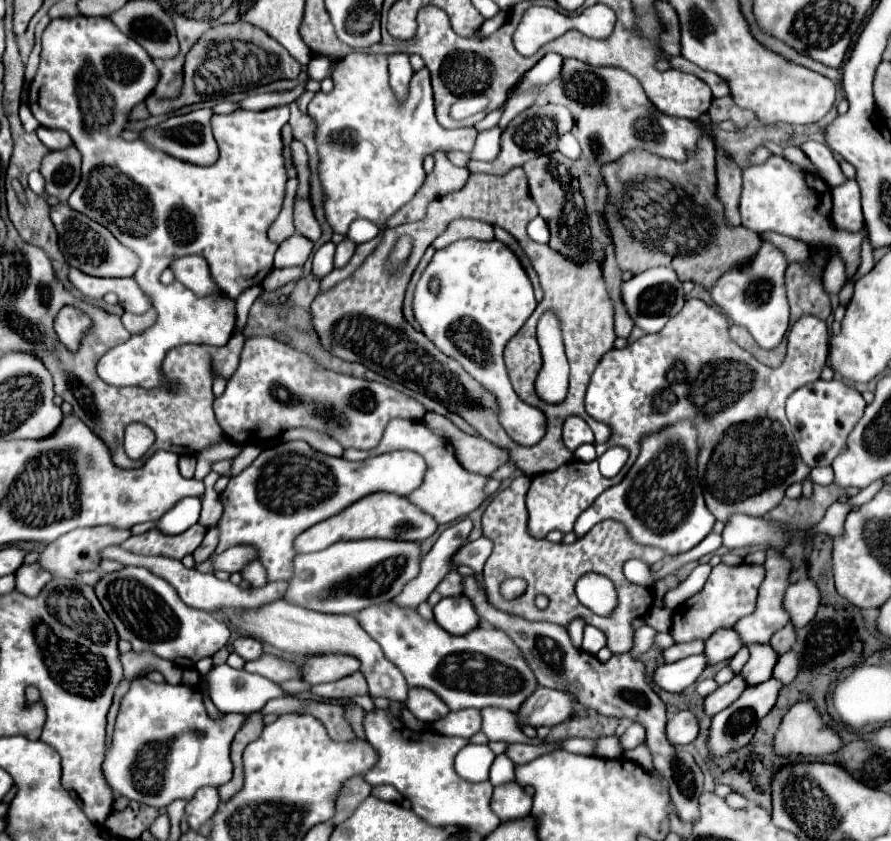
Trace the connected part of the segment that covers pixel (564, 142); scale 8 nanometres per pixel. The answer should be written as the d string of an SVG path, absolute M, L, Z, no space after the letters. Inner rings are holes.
M571 133L559 136L557 150L571 159L578 159L581 153L580 146Z

